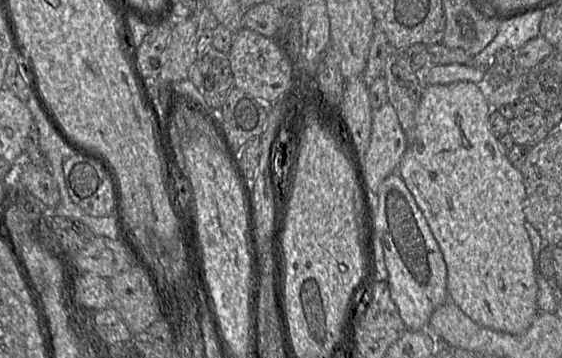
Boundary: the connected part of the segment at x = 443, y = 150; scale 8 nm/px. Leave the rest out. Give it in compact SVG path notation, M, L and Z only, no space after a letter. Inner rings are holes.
M460 81L423 88L415 113L414 142L409 144L397 173L403 179L439 245L447 266L449 298L479 325L519 335L526 332L540 313L537 306L536 265L529 235L524 227L523 177L508 160L489 129L491 107L482 84Z

